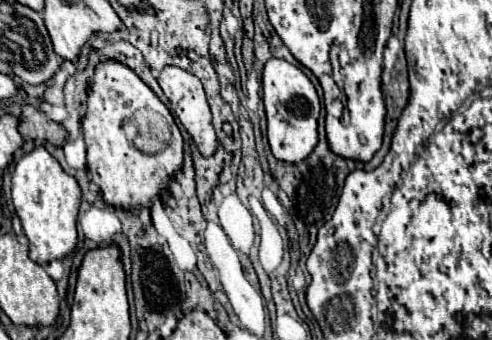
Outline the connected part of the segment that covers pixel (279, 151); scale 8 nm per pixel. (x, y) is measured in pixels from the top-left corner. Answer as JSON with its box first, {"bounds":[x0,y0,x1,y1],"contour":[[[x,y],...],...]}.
{"bounds":[263,58,321,162],"contour":[[[271,58],[263,70],[263,102],[267,112],[267,138],[273,156],[283,162],[305,160],[319,140],[317,118],[321,106],[313,82],[287,60]]]}

